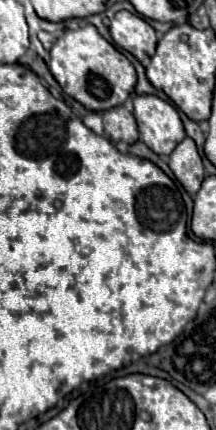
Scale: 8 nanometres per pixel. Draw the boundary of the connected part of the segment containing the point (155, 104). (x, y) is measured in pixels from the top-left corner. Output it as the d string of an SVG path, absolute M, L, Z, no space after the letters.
M137 94L133 98L133 114L139 138L159 156L169 156L177 142L185 138L183 122L175 106L153 94Z

